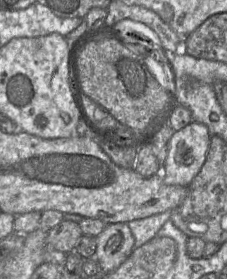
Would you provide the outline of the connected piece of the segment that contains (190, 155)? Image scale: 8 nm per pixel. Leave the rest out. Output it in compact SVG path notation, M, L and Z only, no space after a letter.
M196 121L175 131L162 167L164 182L189 187L207 159L210 142L208 127Z

